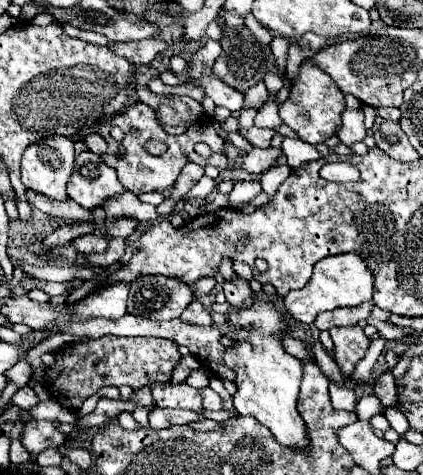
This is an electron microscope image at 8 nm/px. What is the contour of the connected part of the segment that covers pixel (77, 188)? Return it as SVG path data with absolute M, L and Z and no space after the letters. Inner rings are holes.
M85 150L85 152L81 152L75 158L75 172L71 174L71 180L67 184L67 194L71 196L71 200L75 200L77 204L81 204L83 208L93 210L93 208L101 206L105 200L109 200L113 196L121 196L123 192L127 192L127 190L123 190L123 184L117 180L115 170L111 166L107 166L101 160L99 154Z

